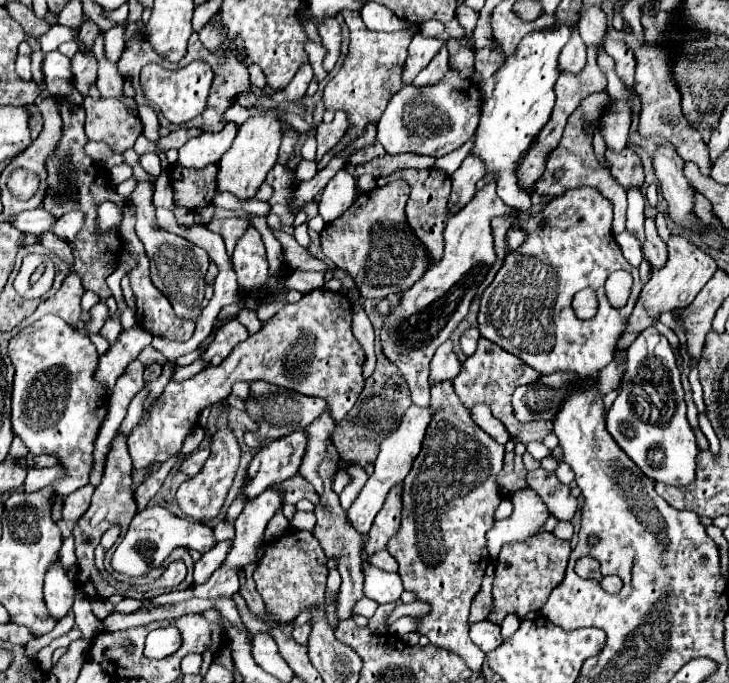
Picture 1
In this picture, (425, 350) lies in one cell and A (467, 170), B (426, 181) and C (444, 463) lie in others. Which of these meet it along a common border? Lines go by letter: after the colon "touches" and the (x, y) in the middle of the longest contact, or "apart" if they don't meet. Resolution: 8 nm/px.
A: touches (466, 205)
B: touches (443, 243)
C: touches (429, 394)

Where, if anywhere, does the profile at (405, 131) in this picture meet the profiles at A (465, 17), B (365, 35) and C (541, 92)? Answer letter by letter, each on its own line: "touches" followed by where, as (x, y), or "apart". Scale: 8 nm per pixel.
A: apart
B: touches (388, 103)
C: touches (479, 118)

